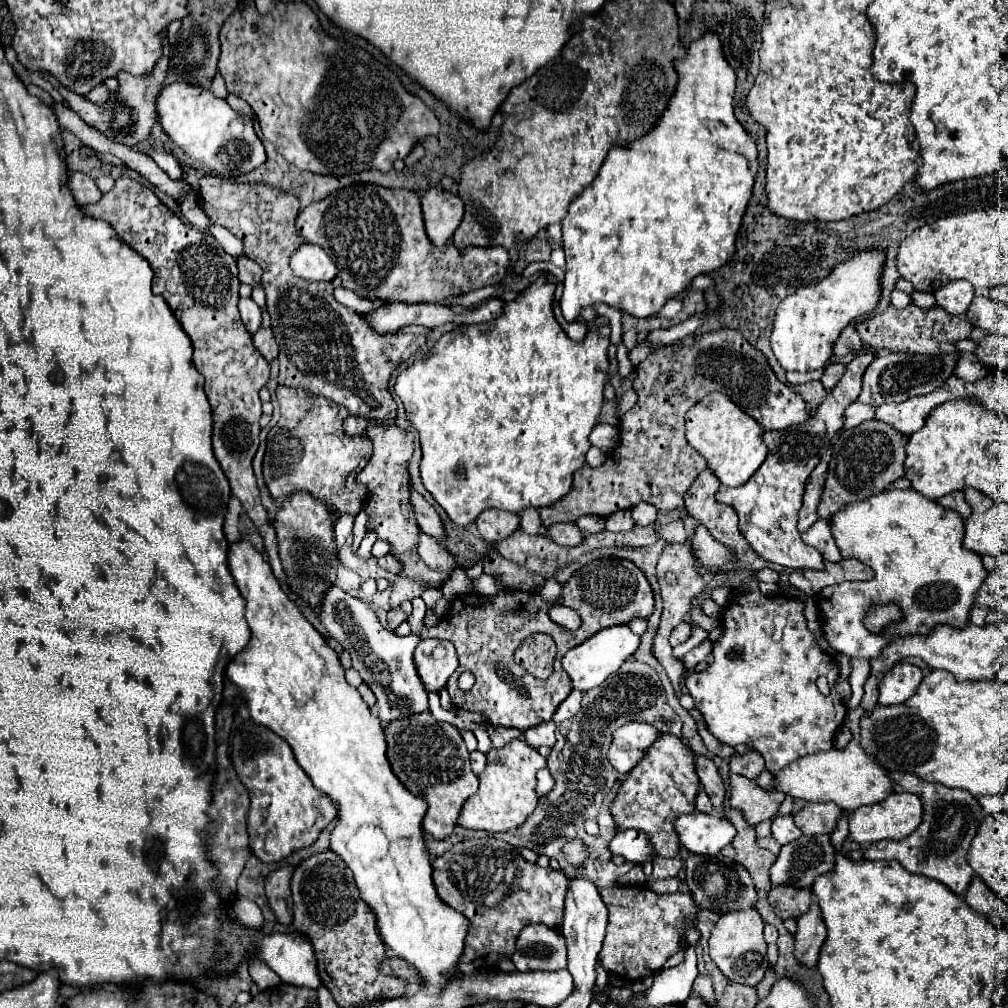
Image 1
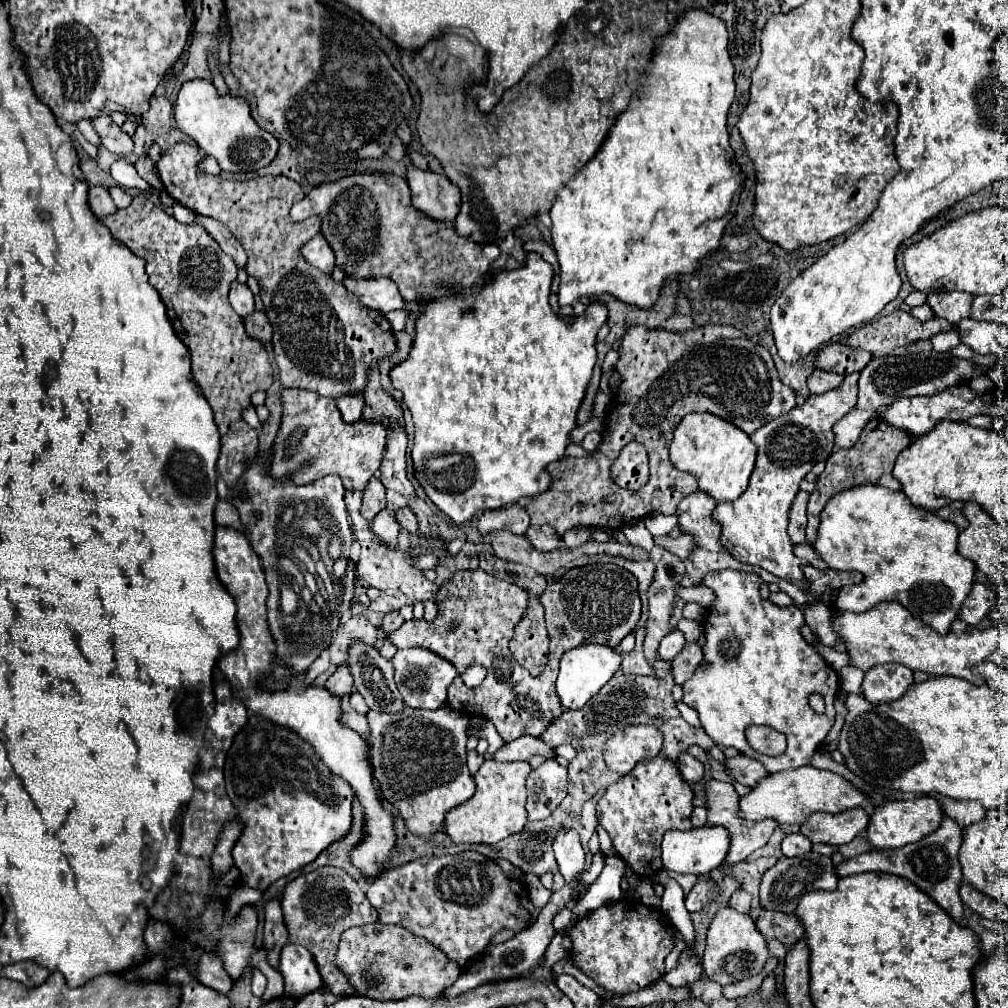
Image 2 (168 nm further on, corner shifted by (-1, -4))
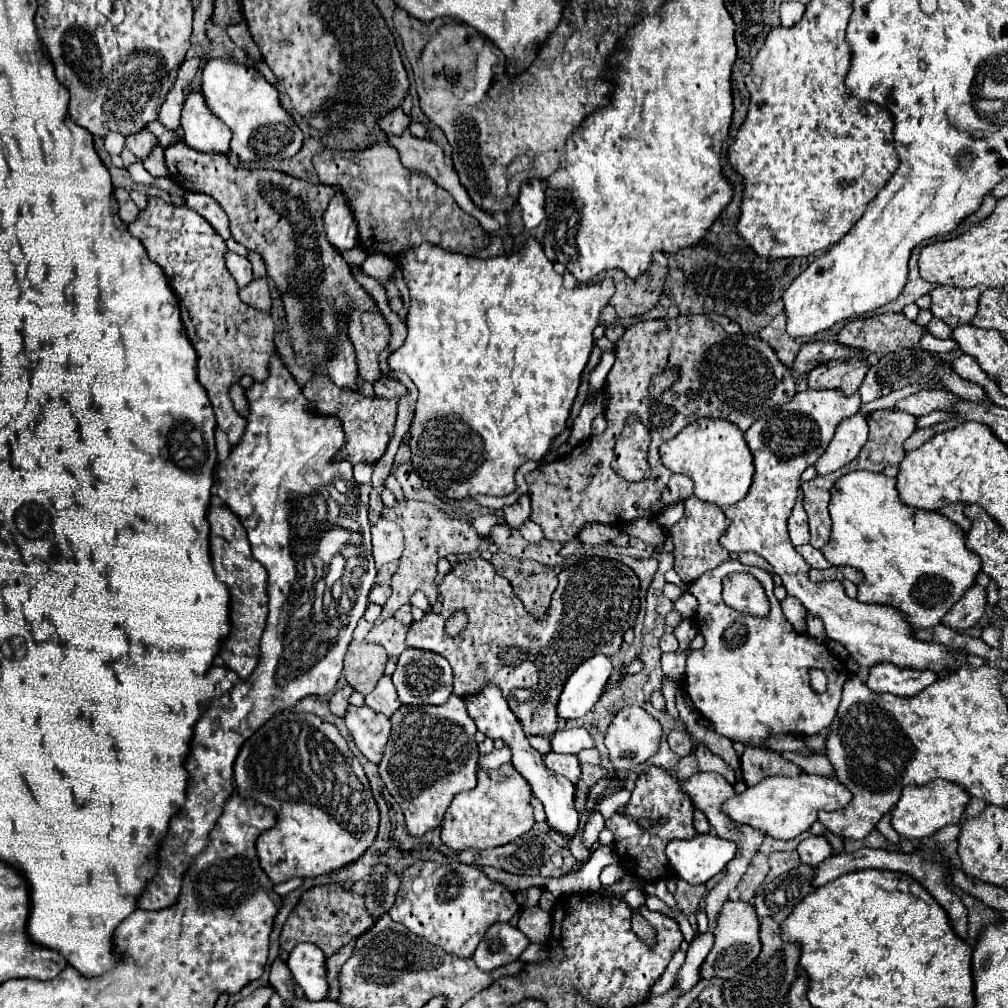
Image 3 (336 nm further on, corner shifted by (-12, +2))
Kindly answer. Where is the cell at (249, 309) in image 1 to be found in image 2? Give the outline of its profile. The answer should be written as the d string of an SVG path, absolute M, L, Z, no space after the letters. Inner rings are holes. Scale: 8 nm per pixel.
M232 281L228 297L230 297L230 305L234 307L234 311L238 315L244 317L244 315L254 311L254 297L252 297L252 291L246 285L242 285L238 281Z

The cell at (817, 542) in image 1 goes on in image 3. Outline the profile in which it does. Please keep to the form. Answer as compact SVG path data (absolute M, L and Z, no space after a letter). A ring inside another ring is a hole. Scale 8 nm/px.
M801 545L801 547L797 547L797 551L803 555L803 559L805 559L811 567L817 567L817 569L827 569L827 567L831 567L831 563L825 559L825 555L823 555L819 549L811 547L811 545Z

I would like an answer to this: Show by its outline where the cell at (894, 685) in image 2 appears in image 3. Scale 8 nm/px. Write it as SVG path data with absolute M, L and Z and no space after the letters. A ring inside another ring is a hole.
M879 663L869 669L867 685L875 693L893 693L899 697L913 697L937 679L933 671L919 671L911 667L899 667L893 663Z

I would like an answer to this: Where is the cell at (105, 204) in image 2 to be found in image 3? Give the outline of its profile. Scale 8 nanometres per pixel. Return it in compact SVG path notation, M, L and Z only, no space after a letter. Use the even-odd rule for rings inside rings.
M121 187L115 189L115 201L117 201L117 205L119 205L119 217L121 217L125 223L131 223L131 221L137 219L139 207L135 207L135 203L131 201L131 197L129 197L129 193L127 193L125 189L121 189Z

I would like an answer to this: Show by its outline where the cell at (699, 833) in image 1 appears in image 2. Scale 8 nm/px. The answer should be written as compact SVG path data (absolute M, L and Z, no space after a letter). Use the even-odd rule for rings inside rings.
M700 827L690 831L668 831L662 839L662 863L664 869L674 873L692 873L692 875L708 875L712 869L720 867L730 847L728 831L724 827Z

